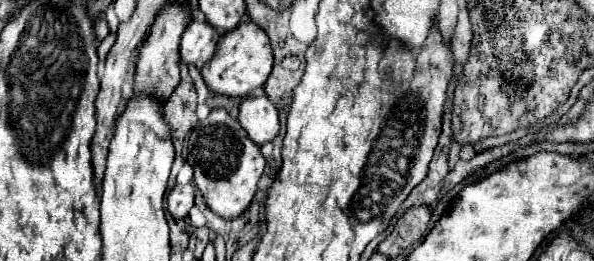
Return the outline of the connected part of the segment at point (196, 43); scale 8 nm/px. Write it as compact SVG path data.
M191 20L181 38L181 60L185 64L195 64L197 68L203 62L211 60L215 54L215 46L219 40L219 32L207 22Z

